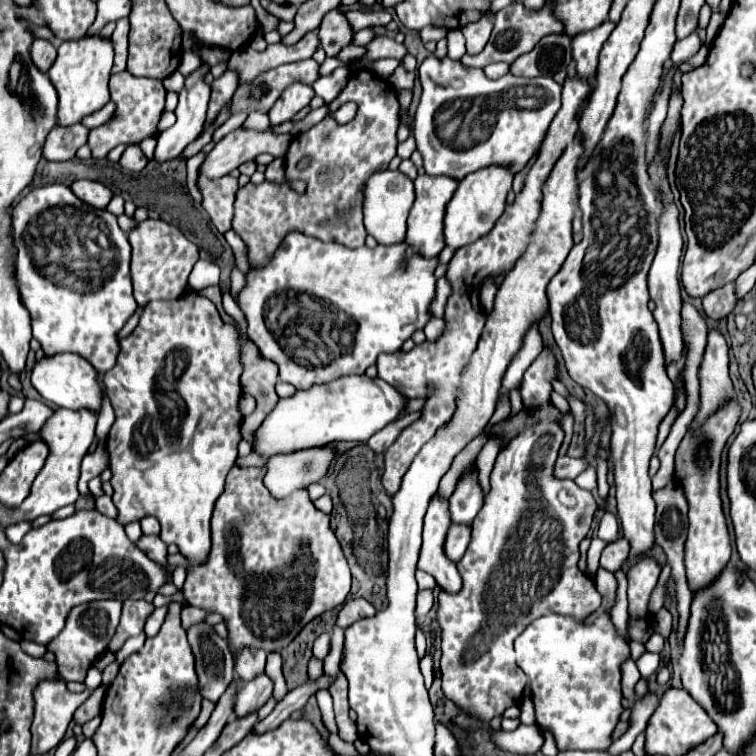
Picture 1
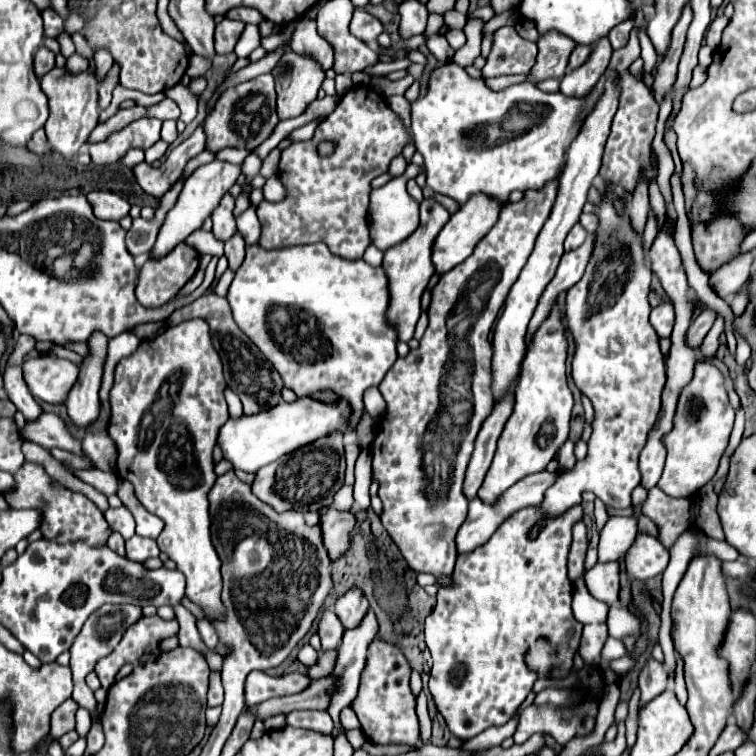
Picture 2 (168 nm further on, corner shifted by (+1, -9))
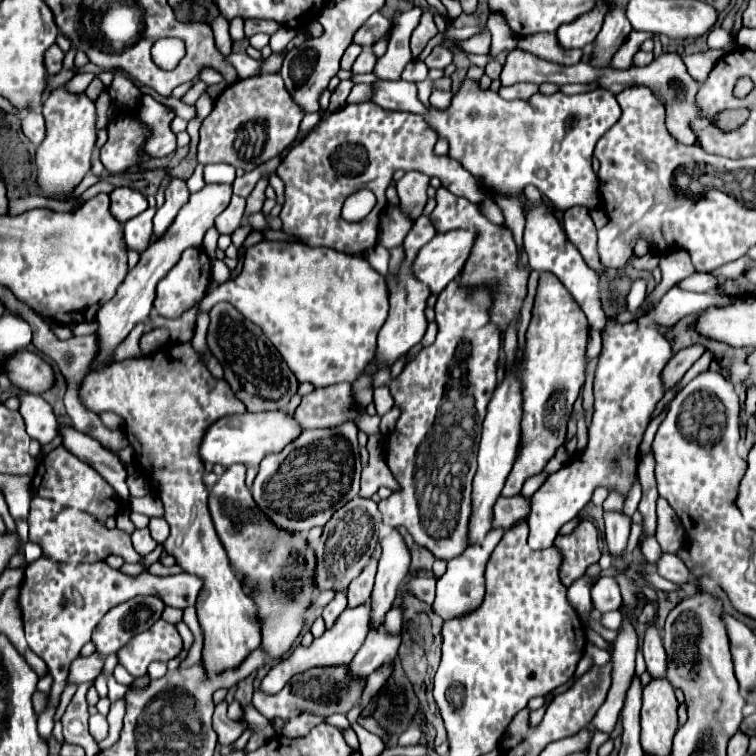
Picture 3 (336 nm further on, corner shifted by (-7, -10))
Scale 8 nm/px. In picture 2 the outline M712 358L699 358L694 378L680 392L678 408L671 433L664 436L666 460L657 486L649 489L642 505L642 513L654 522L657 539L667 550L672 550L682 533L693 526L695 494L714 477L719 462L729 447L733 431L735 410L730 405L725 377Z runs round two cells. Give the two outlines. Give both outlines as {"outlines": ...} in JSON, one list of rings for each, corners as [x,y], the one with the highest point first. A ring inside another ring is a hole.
{"outlines":[[[[699,358],[694,378],[680,392],[678,408],[671,433],[664,436],[666,460],[657,487],[671,497],[693,498],[697,491],[714,477],[719,462],[729,447],[735,410],[730,405],[725,377],[712,358]]],[[[654,486],[649,489],[642,513],[656,525],[658,541],[672,550],[682,533],[693,526],[695,498],[671,497]]]]}

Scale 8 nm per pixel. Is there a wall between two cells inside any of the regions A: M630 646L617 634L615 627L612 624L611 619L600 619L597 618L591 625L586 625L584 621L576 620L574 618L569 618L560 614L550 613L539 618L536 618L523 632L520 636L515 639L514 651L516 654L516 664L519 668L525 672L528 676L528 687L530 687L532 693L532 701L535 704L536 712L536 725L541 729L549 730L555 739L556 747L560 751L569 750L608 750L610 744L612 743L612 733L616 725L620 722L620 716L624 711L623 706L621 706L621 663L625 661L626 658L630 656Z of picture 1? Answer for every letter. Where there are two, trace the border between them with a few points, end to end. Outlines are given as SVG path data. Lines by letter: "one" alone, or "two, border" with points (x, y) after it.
A: one

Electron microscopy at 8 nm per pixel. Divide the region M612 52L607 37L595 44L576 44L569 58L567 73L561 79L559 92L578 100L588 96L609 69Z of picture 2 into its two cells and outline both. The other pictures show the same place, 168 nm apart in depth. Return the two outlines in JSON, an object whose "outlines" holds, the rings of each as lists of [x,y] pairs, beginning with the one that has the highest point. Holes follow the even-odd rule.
{"outlines":[[[[607,37],[599,39],[594,44],[594,50],[588,61],[578,69],[573,69],[564,74],[560,82],[560,93],[566,97],[584,99],[598,84],[605,71],[609,69],[612,57],[612,47]]],[[[576,44],[576,47],[574,47],[569,58],[567,72],[573,71],[573,69],[578,69],[584,65],[585,61],[588,61],[588,58],[591,57],[593,50],[594,44]]]]}

